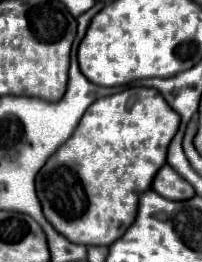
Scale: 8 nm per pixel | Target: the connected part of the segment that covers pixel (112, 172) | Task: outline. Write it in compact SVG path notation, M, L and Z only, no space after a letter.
M130 87L94 101L82 115L70 139L56 149L36 175L36 191L50 225L78 245L112 245L136 217L138 197L148 191L154 173L166 163L166 149L180 125L180 115L168 107L156 89Z

